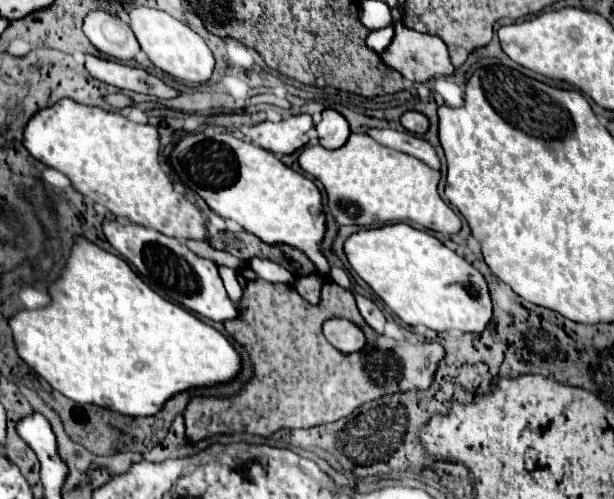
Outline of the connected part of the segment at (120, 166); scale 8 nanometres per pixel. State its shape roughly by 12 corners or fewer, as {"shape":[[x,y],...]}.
{"shape":[[71,99],[23,145],[113,215],[207,239],[157,127]]}

